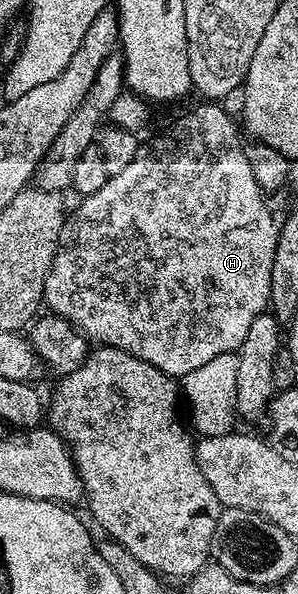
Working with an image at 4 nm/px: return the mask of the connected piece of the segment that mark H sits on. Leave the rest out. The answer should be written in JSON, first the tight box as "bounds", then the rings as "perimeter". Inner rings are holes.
{"bounds":[43,104,279,379],"perimeter":[[[201,104],[205,105],[183,114],[174,125],[167,126],[158,137],[151,138],[146,145],[145,142],[138,144],[135,159],[131,159],[127,167],[110,175],[107,183],[103,183],[103,187],[99,187],[95,195],[87,195],[78,200],[77,210],[74,213],[72,210],[63,223],[57,254],[53,257],[45,280],[43,298],[47,309],[49,305],[50,314],[66,317],[90,342],[98,346],[109,345],[112,349],[122,349],[141,361],[159,367],[159,371],[174,379],[183,379],[191,371],[195,371],[195,367],[211,363],[215,355],[236,353],[241,348],[251,323],[255,323],[255,319],[269,309],[271,263],[275,263],[275,243],[279,228],[278,218],[273,218],[273,213],[265,202],[266,194],[259,187],[259,183],[255,183],[255,175],[251,175],[251,163],[247,163],[245,145],[237,138],[238,122],[233,122],[217,106],[220,104]]]}

